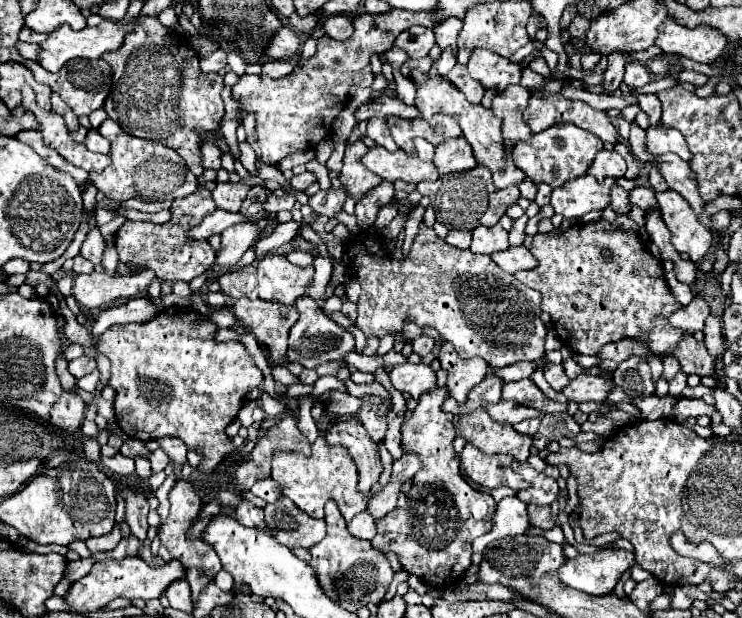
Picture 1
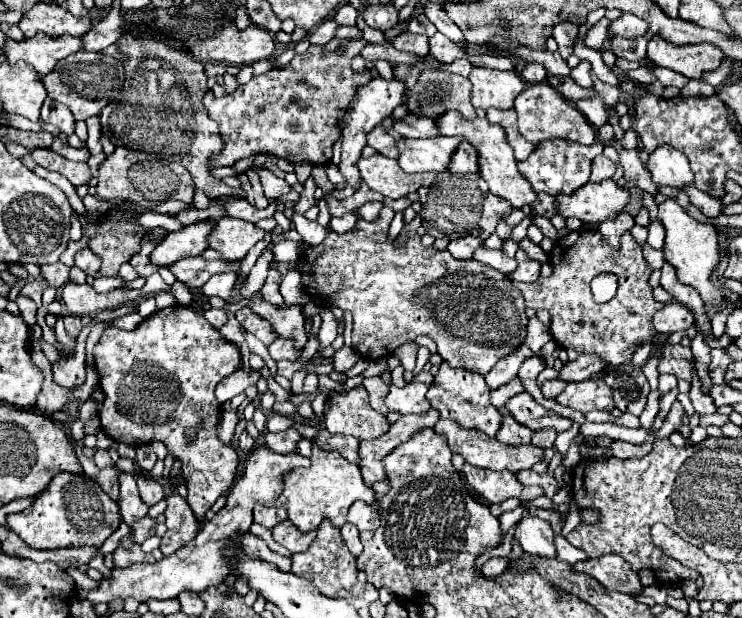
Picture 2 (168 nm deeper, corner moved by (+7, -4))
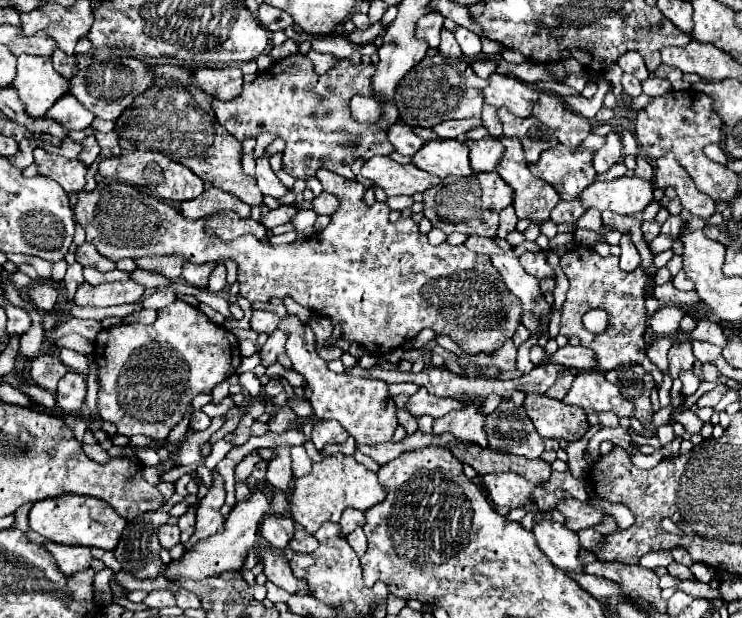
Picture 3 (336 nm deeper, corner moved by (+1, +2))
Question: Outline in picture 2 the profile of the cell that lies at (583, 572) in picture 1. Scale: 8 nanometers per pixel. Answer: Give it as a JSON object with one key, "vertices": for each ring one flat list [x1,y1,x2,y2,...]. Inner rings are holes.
{"vertices":[[601,555,597,559,581,561,573,565,573,571,591,575,593,579,599,581,601,587,609,591,639,593,643,589,637,573,633,573,629,563,619,555]]}

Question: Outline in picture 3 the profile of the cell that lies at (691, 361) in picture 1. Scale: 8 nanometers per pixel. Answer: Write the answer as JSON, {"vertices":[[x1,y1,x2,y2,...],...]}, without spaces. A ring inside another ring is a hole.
{"vertices":[[673,343,669,349,669,375,677,379,683,369,691,369,695,363,691,355,691,343]]}

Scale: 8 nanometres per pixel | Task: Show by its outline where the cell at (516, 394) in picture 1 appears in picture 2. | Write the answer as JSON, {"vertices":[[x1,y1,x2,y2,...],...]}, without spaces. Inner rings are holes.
{"vertices":[[517,393,513,395,505,409,519,421,523,423,525,427,533,429,533,431,539,431,539,429,555,429,555,431,565,431,571,427,571,421,553,413,553,411,547,411,543,409,541,405,537,405,537,401,529,395,529,393]]}

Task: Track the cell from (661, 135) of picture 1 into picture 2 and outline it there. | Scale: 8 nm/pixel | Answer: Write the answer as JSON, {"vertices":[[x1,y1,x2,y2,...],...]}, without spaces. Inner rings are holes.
{"vertices":[[657,147,649,153,647,169,653,175,653,181,659,185,683,187,685,183,693,183,693,171,687,163,687,157,675,147]]}

